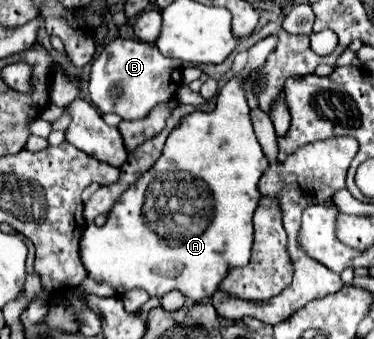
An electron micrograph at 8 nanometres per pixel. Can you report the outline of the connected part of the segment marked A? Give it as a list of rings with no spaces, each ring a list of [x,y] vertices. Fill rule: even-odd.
[[[268,35],[258,41],[254,47],[248,49],[248,63],[246,67],[236,73],[218,93],[216,109],[212,113],[194,111],[192,115],[184,117],[180,127],[176,127],[170,137],[166,139],[164,151],[156,165],[144,173],[112,207],[108,221],[104,227],[88,225],[82,241],[80,241],[80,255],[82,263],[88,271],[86,281],[80,285],[84,293],[94,293],[100,297],[114,297],[122,295],[128,289],[144,289],[148,295],[162,297],[168,291],[180,291],[184,297],[192,301],[202,301],[212,297],[226,277],[228,269],[248,265],[250,261],[250,247],[254,239],[252,229],[252,215],[260,201],[258,181],[262,173],[268,169],[268,161],[264,151],[254,135],[250,123],[250,109],[246,105],[244,89],[240,79],[250,77],[256,69],[260,69],[266,57],[276,49],[278,37]]]

